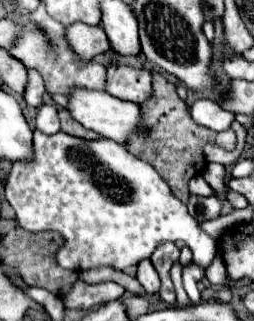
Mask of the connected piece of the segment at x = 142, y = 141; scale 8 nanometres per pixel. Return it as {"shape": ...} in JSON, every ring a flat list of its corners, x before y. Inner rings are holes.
{"shape":[[156,71,152,73,152,97,142,105,140,129,142,131,132,133,128,137,124,147,128,147,128,151,132,151,132,155,136,155,138,159,150,163,160,173,160,177,170,185,172,193,178,199,182,199,182,203,188,203,190,197,188,181,200,175,206,167,202,147,208,141,216,141,218,145,227,147,229,151,236,147,236,135,231,128,216,132,196,125,190,115,190,108,176,95,176,87]]}

